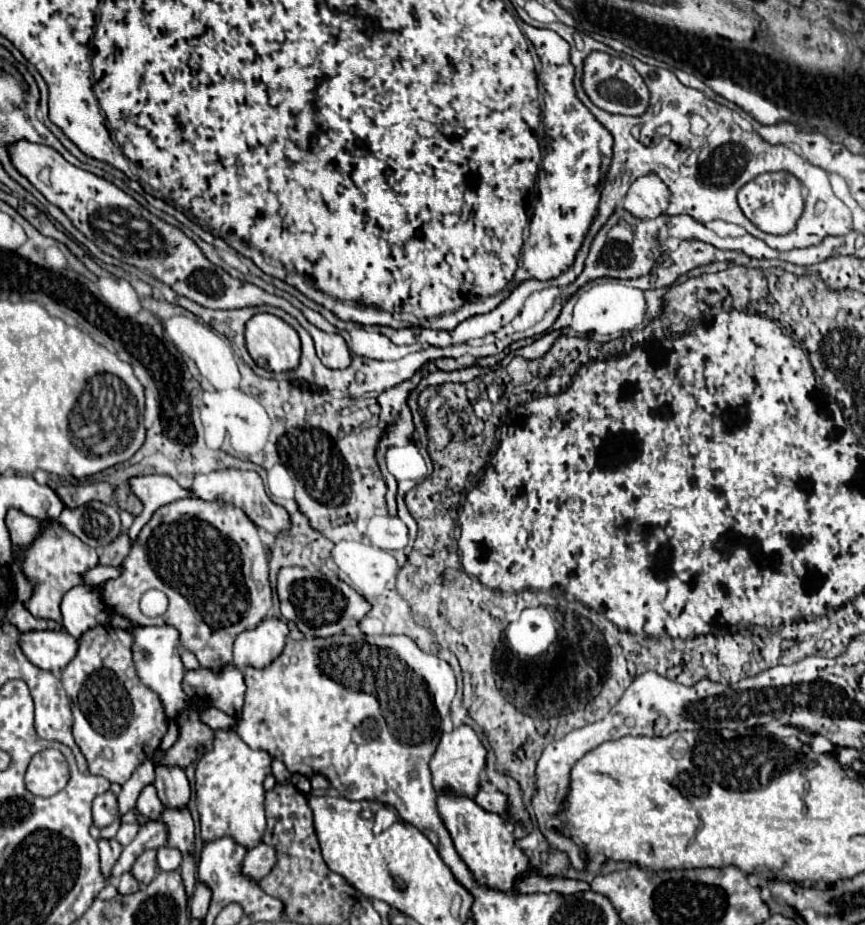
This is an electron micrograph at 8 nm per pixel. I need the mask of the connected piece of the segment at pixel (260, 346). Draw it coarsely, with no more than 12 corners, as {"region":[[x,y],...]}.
{"region":[[280,317],[246,323],[246,347],[266,369],[300,361],[300,337]]}

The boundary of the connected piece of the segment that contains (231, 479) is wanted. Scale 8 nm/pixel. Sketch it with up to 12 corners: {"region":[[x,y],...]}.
{"region":[[256,471],[196,475],[190,491],[242,509],[270,535],[290,527]]}

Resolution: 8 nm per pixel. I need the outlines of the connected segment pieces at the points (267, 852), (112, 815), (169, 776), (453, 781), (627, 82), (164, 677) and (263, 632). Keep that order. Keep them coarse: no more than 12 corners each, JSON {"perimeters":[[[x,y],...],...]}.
{"perimeters":[[[256,845],[246,851],[240,873],[260,881],[274,865],[274,849]],[[112,791],[94,799],[92,817],[100,829],[118,817]],[[156,767],[164,807],[186,809],[190,783],[180,767]],[[474,729],[444,733],[434,789],[476,795],[486,749]],[[592,51],[582,89],[608,113],[642,115],[650,99],[622,57]],[[134,627],[134,663],[174,719],[188,707],[180,633]],[[266,619],[234,643],[232,665],[268,667],[284,651],[286,623]]]}

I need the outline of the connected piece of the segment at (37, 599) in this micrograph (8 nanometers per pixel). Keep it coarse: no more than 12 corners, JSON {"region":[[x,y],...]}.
{"region":[[58,521],[24,549],[34,589],[24,607],[60,621],[66,591],[98,565]]}

